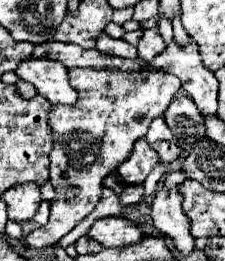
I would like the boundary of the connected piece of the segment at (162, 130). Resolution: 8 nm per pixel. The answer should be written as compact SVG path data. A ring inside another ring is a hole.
M160 114L160 118L154 118L154 122L152 122L152 124L150 124L150 128L148 128L146 140L148 140L148 142L156 142L156 140L168 140L168 142L172 142L172 144L180 146L182 154L184 154L184 150L186 150L186 144L184 144L182 140L178 140L178 138L176 138L176 136L170 132L170 128L166 126L164 114Z

